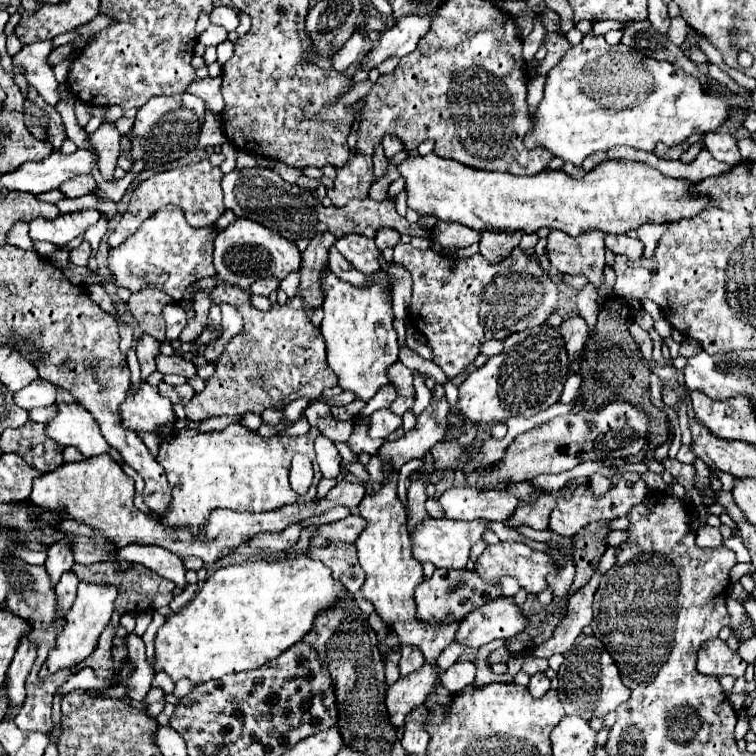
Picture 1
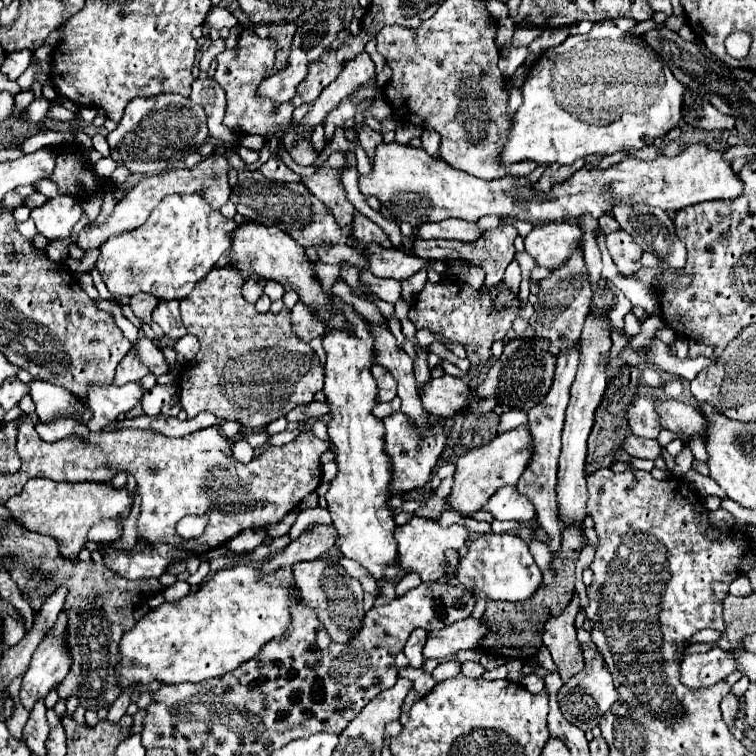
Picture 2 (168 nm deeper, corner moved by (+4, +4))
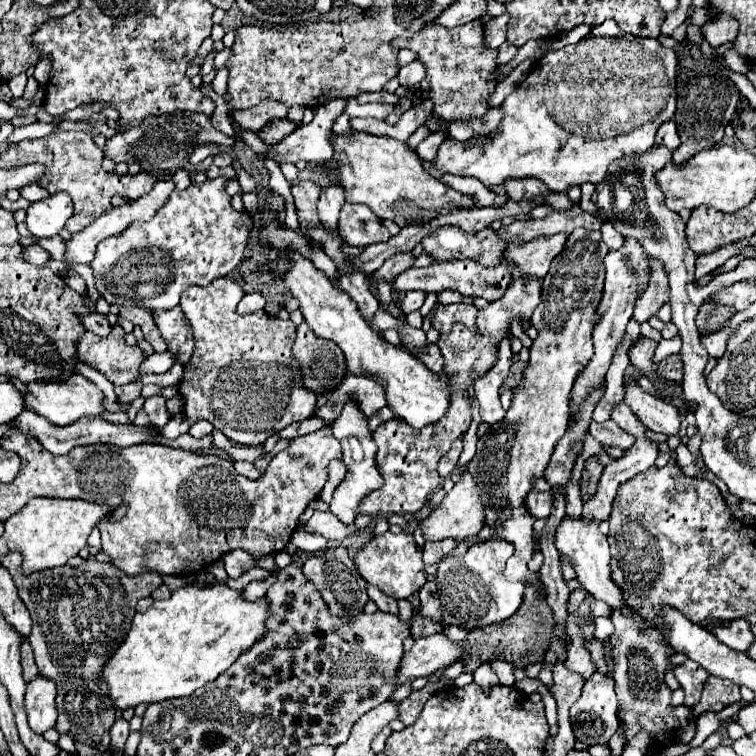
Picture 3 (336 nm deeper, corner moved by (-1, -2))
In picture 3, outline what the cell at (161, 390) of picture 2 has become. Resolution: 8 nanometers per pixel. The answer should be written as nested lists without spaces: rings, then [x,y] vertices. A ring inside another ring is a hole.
[[[161,395],[149,397],[145,401],[145,405],[143,405],[143,411],[147,413],[149,423],[155,425],[155,427],[159,427],[159,429],[169,421],[169,413],[167,413],[167,407],[165,407],[165,399]]]

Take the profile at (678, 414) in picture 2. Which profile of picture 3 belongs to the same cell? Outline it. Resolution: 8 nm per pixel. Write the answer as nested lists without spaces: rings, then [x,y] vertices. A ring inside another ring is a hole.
[[[625,375],[623,385],[625,385],[625,395],[623,395],[625,405],[637,415],[637,419],[647,429],[651,429],[655,433],[665,433],[665,435],[673,435],[679,431],[681,415],[673,405],[645,393],[637,385],[635,377]]]

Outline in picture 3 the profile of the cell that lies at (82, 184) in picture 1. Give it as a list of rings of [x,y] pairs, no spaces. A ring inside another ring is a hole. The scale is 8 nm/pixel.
[[[33,183],[33,185],[27,185],[27,187],[21,187],[19,189],[19,193],[21,193],[21,197],[23,199],[27,199],[27,201],[39,201],[39,199],[45,199],[49,193],[47,191],[43,191],[37,183]]]

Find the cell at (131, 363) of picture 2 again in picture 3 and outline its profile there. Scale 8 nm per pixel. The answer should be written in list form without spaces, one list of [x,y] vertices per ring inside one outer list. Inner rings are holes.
[[[127,383],[127,385],[119,385],[119,387],[115,387],[115,393],[117,393],[117,401],[119,403],[133,403],[137,397],[139,397],[139,393],[141,393],[141,383]]]

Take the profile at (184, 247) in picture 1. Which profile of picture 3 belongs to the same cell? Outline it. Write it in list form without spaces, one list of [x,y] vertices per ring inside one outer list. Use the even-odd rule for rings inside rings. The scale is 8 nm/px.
[[[207,179],[201,185],[189,185],[187,189],[175,189],[161,209],[149,221],[135,221],[119,235],[113,235],[99,243],[91,269],[95,275],[95,287],[99,297],[111,305],[125,307],[145,307],[145,309],[171,309],[179,303],[181,293],[191,287],[207,287],[217,277],[229,275],[243,259],[243,249],[249,241],[249,231],[253,229],[253,219],[249,213],[239,213],[231,207],[231,197],[225,191],[227,179]]]

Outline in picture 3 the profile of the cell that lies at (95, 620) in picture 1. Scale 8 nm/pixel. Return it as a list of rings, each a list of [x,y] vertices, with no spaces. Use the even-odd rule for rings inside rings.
[[[41,675],[35,681],[31,681],[25,693],[25,711],[27,723],[37,735],[43,735],[47,729],[51,729],[57,721],[55,683],[43,679]]]

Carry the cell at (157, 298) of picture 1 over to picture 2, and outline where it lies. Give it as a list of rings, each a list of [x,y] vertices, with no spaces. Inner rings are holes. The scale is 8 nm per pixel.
[[[136,293],[134,297],[130,297],[130,307],[142,323],[152,323],[152,311],[158,303],[160,301],[154,295],[148,295],[148,293]]]

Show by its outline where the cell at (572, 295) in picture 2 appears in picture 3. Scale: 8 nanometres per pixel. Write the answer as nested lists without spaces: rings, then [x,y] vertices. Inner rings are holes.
[[[579,227],[567,237],[565,249],[553,259],[551,271],[543,279],[541,303],[531,315],[531,325],[537,327],[539,335],[533,341],[531,359],[523,371],[523,379],[513,389],[505,421],[489,427],[487,435],[483,435],[477,443],[475,457],[467,465],[467,471],[475,477],[477,487],[481,489],[485,525],[495,531],[495,539],[503,539],[515,547],[515,555],[507,561],[505,577],[509,581],[529,583],[537,589],[543,585],[539,573],[533,573],[527,567],[535,553],[535,517],[527,511],[525,499],[533,489],[533,481],[539,477],[545,479],[545,469],[553,449],[567,431],[575,379],[591,361],[591,331],[599,321],[597,307],[603,295],[603,259],[607,253],[609,249],[599,231]]]

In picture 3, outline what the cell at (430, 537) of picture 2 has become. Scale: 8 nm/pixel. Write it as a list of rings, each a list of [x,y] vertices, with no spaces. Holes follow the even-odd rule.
[[[383,533],[371,541],[367,541],[355,555],[355,565],[359,569],[359,575],[379,587],[385,595],[393,599],[407,599],[409,595],[417,593],[425,585],[425,571],[423,571],[423,559],[421,551],[415,547],[415,541],[409,533]]]

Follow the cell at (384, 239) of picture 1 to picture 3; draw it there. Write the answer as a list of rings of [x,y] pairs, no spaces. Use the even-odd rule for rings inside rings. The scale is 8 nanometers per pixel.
[[[345,203],[339,213],[339,235],[355,247],[367,247],[389,239],[387,227],[363,205]]]

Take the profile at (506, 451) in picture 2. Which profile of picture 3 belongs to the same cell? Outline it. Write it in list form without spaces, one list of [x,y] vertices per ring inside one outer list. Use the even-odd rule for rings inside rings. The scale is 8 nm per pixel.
[[[465,471],[463,479],[455,483],[455,487],[443,497],[443,501],[421,523],[421,531],[423,531],[425,541],[443,541],[443,539],[463,541],[467,537],[475,537],[483,525],[485,525],[485,509],[479,501],[479,489],[475,485],[475,479]]]

